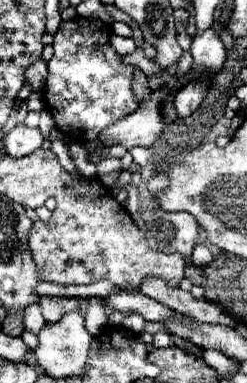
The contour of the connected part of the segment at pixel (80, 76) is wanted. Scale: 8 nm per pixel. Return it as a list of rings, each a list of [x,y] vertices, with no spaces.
[[[75,17],[63,21],[53,35],[53,59],[43,89],[43,99],[51,111],[57,129],[73,143],[95,141],[99,131],[133,113],[139,101],[131,93],[133,67],[121,61],[121,55],[109,43],[111,27],[99,19]]]

